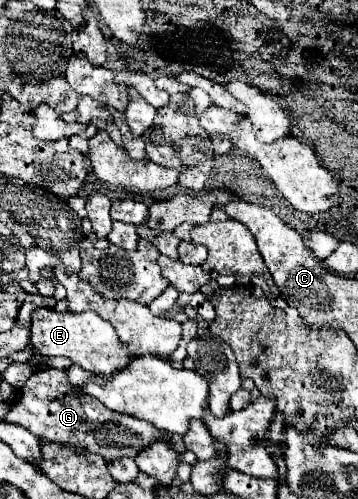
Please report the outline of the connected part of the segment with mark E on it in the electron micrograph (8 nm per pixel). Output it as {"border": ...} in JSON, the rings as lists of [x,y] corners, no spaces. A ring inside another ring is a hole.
{"border":[[[37,308],[31,314],[31,344],[43,356],[65,356],[73,364],[79,364],[89,372],[103,374],[107,378],[113,372],[127,368],[133,360],[127,344],[117,338],[115,328],[95,312],[73,314],[69,310],[55,312],[53,308]]]}

